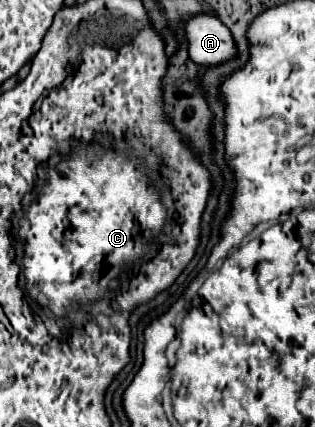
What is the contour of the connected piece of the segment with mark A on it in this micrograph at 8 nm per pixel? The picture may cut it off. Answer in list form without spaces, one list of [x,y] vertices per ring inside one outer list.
[[[195,16],[185,24],[189,56],[199,66],[219,66],[237,58],[237,44],[231,30],[215,16]]]

